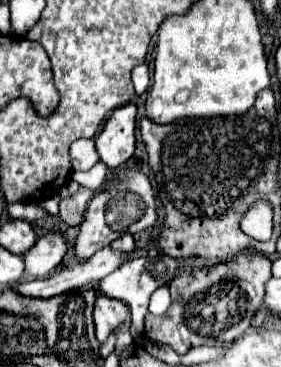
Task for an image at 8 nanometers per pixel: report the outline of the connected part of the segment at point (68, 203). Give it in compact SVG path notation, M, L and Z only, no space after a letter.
M81 187L77 193L73 193L71 197L65 197L61 201L61 211L59 211L59 217L61 221L65 221L67 225L79 225L81 219L83 219L83 213L89 205L89 201L93 199L93 195L97 195L99 191L93 191L93 189L85 189Z

